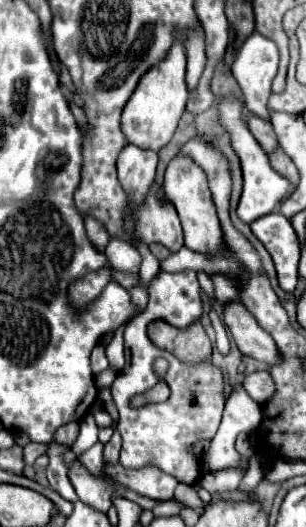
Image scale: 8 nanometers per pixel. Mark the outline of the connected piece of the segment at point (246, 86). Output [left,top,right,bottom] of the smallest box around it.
[231,31,279,121]

